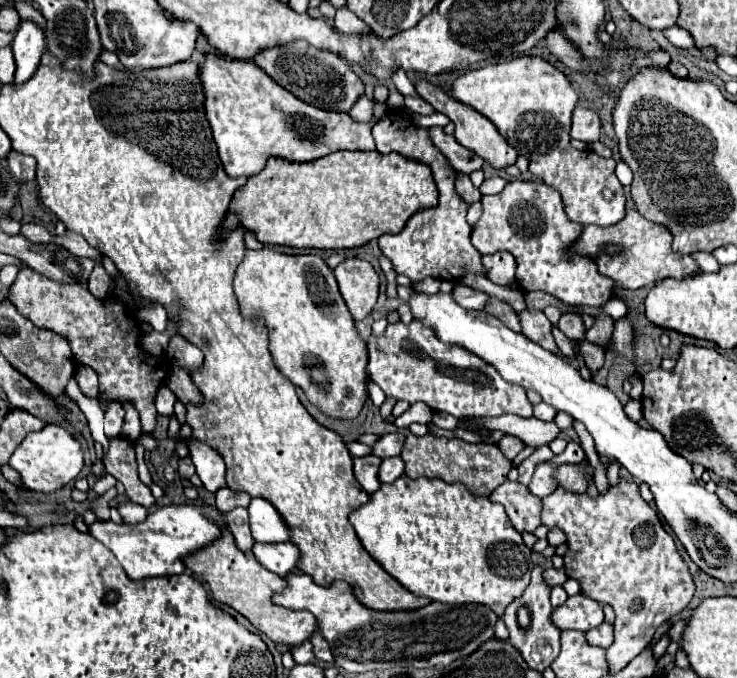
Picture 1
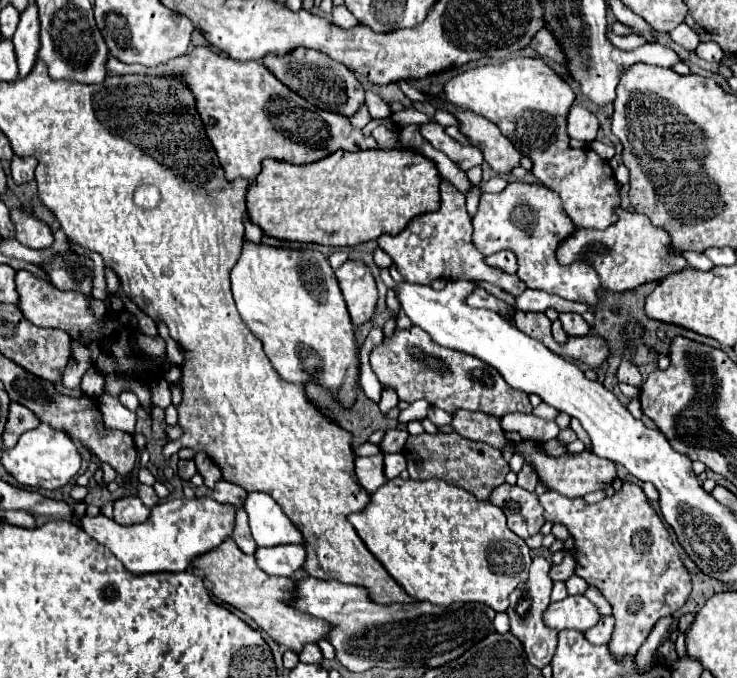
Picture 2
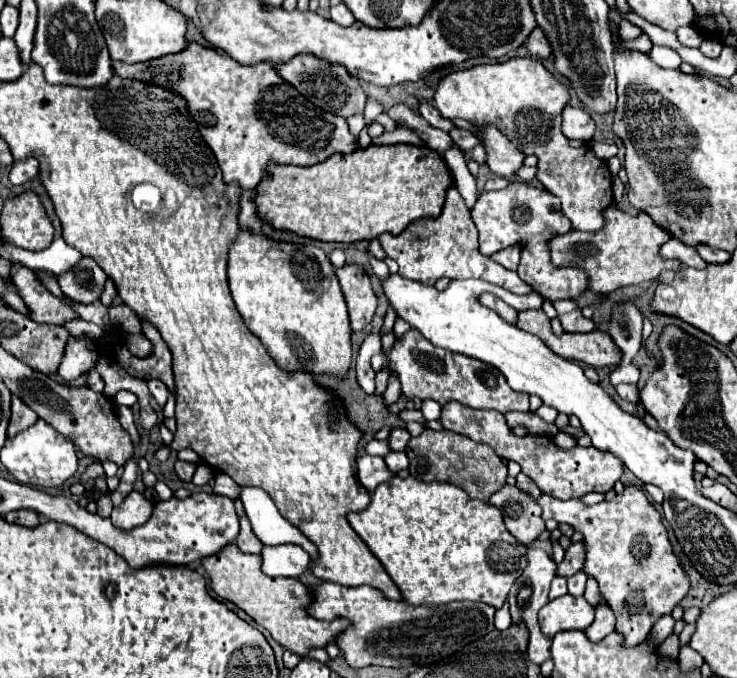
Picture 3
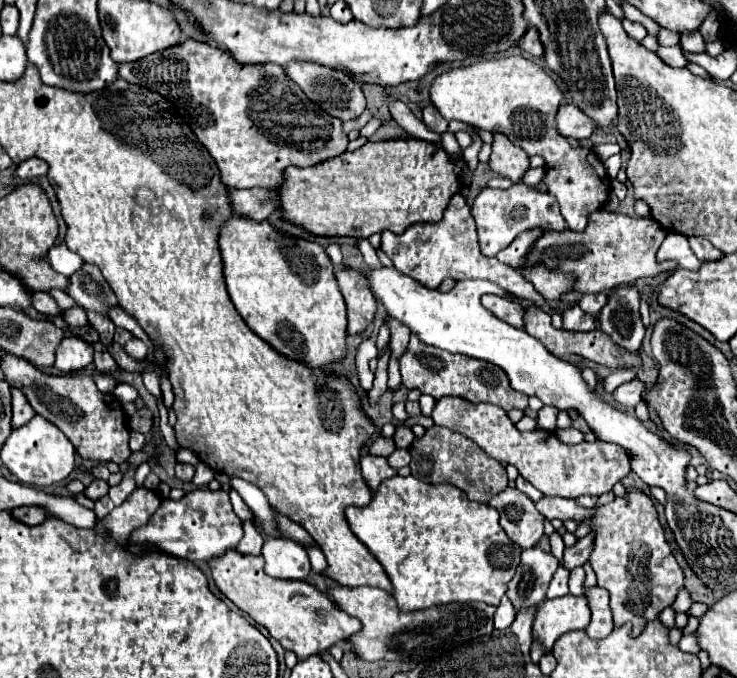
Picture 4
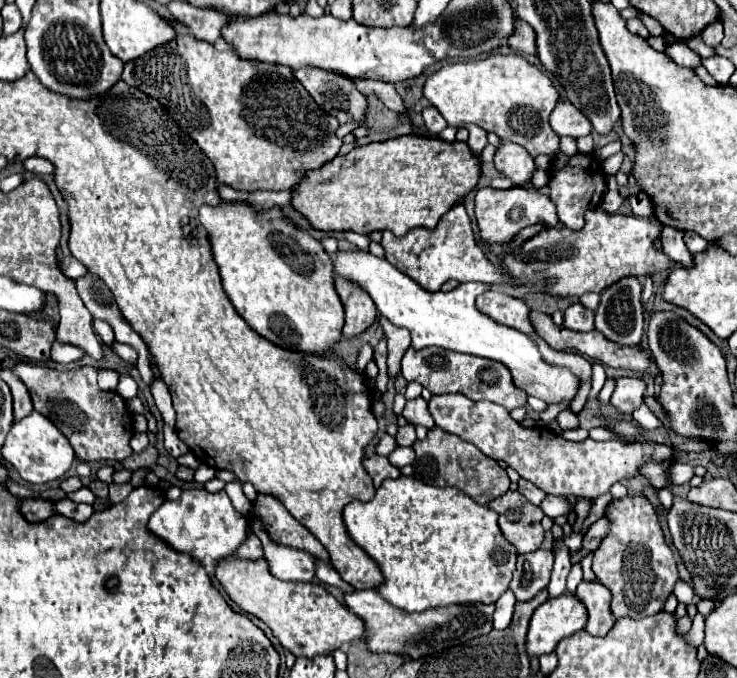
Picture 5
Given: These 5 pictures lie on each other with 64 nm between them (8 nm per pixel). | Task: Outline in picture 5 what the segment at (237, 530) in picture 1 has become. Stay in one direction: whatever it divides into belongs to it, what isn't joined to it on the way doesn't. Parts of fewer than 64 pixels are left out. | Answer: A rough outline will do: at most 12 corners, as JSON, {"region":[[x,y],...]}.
{"region":[[252,530],[236,556],[262,558],[262,544]]}

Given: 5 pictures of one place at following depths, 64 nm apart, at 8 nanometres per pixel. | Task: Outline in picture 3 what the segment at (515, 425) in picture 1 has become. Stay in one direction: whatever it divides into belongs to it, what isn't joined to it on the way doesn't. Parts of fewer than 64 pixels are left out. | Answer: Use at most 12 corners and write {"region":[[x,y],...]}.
{"region":[[508,412],[510,428],[524,426],[532,436],[554,437],[555,423],[532,412]]}

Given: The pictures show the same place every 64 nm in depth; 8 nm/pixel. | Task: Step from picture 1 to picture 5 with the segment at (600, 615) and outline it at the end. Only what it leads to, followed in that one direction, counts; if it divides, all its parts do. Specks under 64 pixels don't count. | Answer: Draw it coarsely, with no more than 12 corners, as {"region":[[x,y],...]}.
{"region":[[574,596],[548,598],[528,630],[528,656],[586,626],[586,606]]}

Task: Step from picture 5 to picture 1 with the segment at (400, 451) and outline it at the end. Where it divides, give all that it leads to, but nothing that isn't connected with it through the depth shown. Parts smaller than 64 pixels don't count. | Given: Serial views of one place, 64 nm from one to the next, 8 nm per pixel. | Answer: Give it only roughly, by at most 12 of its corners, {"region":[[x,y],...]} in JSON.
{"region":[[396,456],[382,460],[378,480],[392,484],[404,474],[404,462]]}

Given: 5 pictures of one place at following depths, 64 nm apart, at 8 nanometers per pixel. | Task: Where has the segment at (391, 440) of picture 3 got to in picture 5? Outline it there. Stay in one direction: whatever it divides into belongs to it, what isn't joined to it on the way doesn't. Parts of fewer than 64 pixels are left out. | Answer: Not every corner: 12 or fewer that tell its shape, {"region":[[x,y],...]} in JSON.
{"region":[[412,424],[398,428],[398,446],[412,446],[416,432]]}

